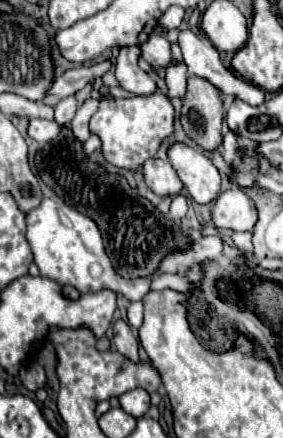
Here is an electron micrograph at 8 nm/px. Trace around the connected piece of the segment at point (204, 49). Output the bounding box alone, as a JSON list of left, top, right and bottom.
[178,29,264,107]

